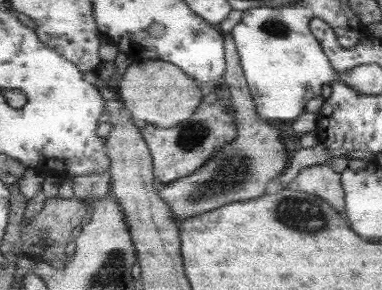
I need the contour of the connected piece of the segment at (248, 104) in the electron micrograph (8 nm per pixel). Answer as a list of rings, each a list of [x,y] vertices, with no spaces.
[[[232,31],[225,33],[225,41],[226,76],[223,77],[222,83],[229,88],[234,112],[240,123],[241,136],[236,143],[219,150],[217,156],[207,166],[192,176],[180,178],[176,182],[160,184],[161,196],[172,205],[180,223],[238,200],[264,197],[267,194],[268,184],[274,178],[280,178],[291,163],[292,154],[282,142],[280,131],[276,130],[275,126],[264,122],[264,117],[258,114],[257,102],[254,100],[253,90],[250,88]]]

